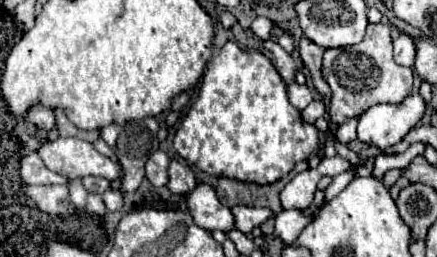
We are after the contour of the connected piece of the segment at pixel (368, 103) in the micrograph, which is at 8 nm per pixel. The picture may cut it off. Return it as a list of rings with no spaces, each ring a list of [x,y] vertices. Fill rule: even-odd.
[[[370,23],[362,43],[324,51],[324,79],[332,89],[328,107],[330,121],[342,125],[376,103],[400,103],[412,91],[412,73],[410,67],[402,67],[392,59],[390,27],[384,23]]]

